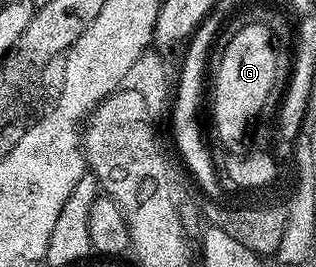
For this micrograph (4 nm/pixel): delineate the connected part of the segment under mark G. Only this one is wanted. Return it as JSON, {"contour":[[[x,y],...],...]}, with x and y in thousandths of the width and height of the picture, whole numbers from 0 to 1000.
{"contour":[[[769,94],[731,142],[718,169],[703,172],[699,243],[674,273],[680,296],[680,367],[668,378],[668,438],[680,449],[680,498],[693,509],[693,528],[709,543],[712,562],[753,562],[753,543],[766,536],[769,509],[782,498],[782,479],[794,468],[794,449],[832,408],[832,390],[858,363],[858,345],[870,333],[870,300],[886,285],[873,262],[877,247],[877,154],[845,94]]]}

